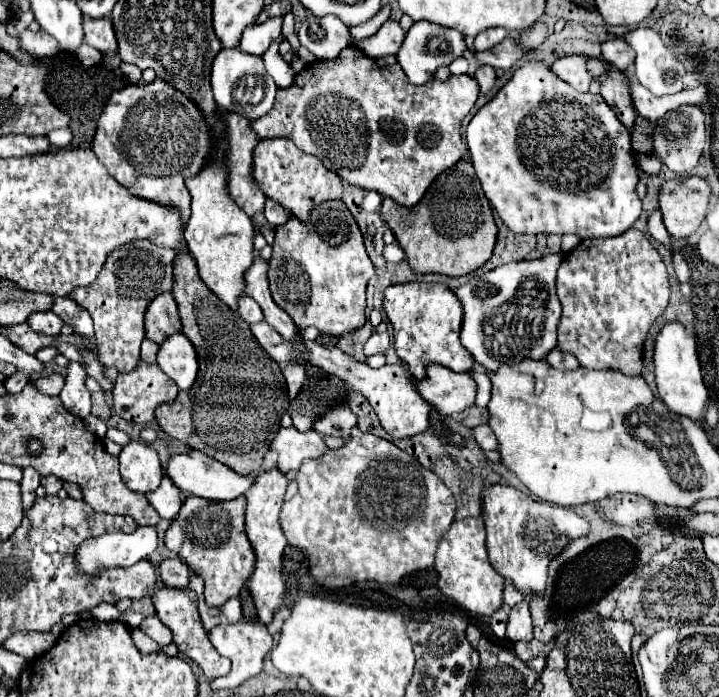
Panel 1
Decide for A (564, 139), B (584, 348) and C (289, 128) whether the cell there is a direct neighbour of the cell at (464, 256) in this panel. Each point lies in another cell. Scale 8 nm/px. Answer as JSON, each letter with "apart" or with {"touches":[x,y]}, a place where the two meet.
{"A":{"touches":[480,185]},"B":"apart","C":{"touches":[426,190]}}

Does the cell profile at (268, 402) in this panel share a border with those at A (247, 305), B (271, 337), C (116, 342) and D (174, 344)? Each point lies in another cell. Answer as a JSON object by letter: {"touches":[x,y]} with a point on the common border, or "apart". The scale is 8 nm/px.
{"A":{"touches":[243,319]},"B":{"touches":[263,347]},"C":{"touches":[172,272]},"D":{"touches":[197,359]}}

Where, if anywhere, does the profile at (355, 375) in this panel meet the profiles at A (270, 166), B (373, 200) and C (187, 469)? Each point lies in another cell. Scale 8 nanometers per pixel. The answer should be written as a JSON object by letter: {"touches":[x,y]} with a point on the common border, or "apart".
{"A":"apart","B":"apart","C":"apart"}

